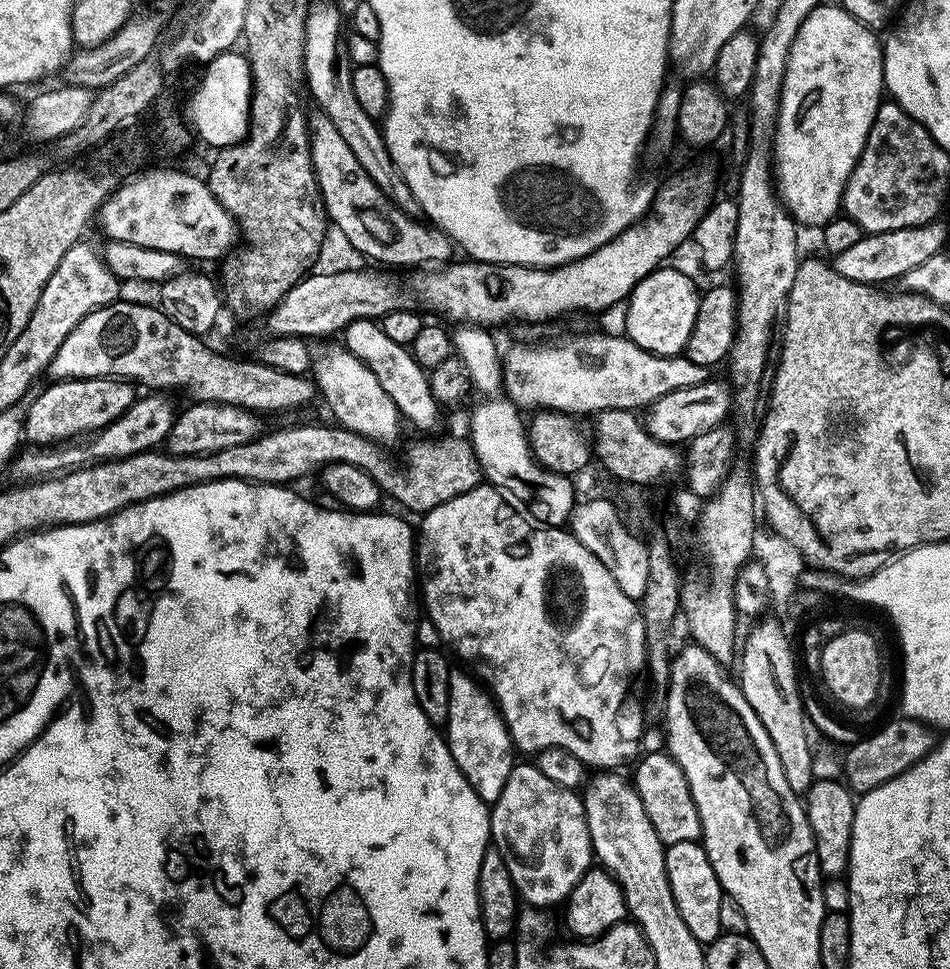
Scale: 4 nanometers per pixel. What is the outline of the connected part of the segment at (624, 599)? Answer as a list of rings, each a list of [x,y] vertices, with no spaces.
[[[482,482],[474,490],[470,490],[466,494],[461,496],[455,496],[450,498],[450,502],[442,502],[442,506],[434,506],[429,512],[423,513],[422,519],[424,520],[418,524],[418,547],[416,549],[416,558],[419,567],[422,569],[422,604],[428,607],[426,610],[426,616],[433,620],[434,626],[438,628],[441,634],[441,638],[445,645],[452,644],[452,648],[461,656],[464,660],[469,660],[472,664],[480,664],[484,660],[484,664],[488,667],[488,676],[492,679],[492,684],[490,683],[490,691],[499,707],[500,713],[504,716],[504,725],[508,727],[508,733],[512,735],[513,745],[517,749],[520,748],[524,752],[529,752],[529,754],[535,754],[542,751],[543,748],[565,748],[570,750],[570,754],[578,754],[578,758],[582,758],[582,762],[587,764],[589,769],[592,770],[616,770],[621,766],[619,764],[624,764],[627,760],[635,761],[638,756],[638,744],[634,739],[627,740],[624,737],[624,732],[620,729],[620,707],[624,704],[624,695],[628,692],[628,683],[632,680],[632,675],[642,669],[646,664],[646,649],[645,649],[645,635],[644,635],[644,614],[641,605],[635,600],[631,600],[628,595],[622,590],[622,586],[618,586],[618,582],[614,578],[614,574],[610,570],[606,570],[606,566],[602,566],[602,562],[598,557],[596,557],[590,550],[586,550],[586,546],[582,546],[582,542],[578,542],[578,538],[572,535],[571,531],[565,530],[560,526],[543,526],[544,528],[535,528],[532,525],[532,520],[524,512],[519,512],[515,508],[517,505],[513,503],[510,496],[501,488],[493,486],[491,483]]]

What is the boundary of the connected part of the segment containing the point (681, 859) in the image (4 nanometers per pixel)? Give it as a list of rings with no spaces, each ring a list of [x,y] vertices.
[[[694,840],[674,842],[667,845],[664,857],[670,890],[674,894],[678,914],[682,914],[682,922],[686,922],[686,930],[690,930],[690,934],[694,934],[694,938],[702,946],[713,944],[722,935],[720,911],[726,904],[726,897],[714,874],[714,866],[710,866],[710,858],[703,843]]]

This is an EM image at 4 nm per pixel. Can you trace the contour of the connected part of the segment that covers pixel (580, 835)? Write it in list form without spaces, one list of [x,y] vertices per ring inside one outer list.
[[[517,763],[506,778],[506,786],[502,794],[496,799],[495,804],[491,805],[490,815],[492,817],[491,839],[495,847],[506,849],[507,855],[504,861],[510,870],[510,878],[514,882],[519,899],[525,905],[537,910],[548,910],[551,904],[563,905],[576,883],[594,864],[592,839],[590,830],[586,826],[581,793],[558,786],[558,782],[550,782],[550,778],[546,778],[546,774],[542,774],[542,770],[538,770],[535,763]]]

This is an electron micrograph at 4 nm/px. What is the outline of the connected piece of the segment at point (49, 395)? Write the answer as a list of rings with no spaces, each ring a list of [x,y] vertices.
[[[115,377],[102,379],[74,379],[55,381],[47,385],[38,399],[28,410],[23,428],[23,439],[32,446],[55,446],[61,442],[72,442],[89,435],[90,430],[99,430],[112,424],[136,401],[135,387],[129,382]]]

